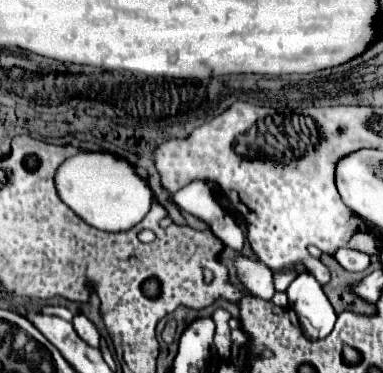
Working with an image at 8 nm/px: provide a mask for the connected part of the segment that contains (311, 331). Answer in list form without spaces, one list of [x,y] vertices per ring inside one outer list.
[[[307,272],[295,276],[295,280],[287,288],[289,304],[299,316],[303,332],[311,340],[325,338],[337,320],[337,314],[327,300],[321,284]]]

